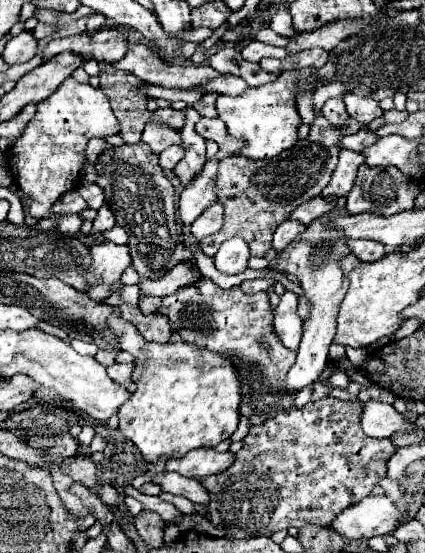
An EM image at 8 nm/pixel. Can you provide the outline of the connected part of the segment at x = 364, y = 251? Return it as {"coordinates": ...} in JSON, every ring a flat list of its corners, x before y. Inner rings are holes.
{"coordinates":[[348,241,348,247,360,261,378,261,386,255,386,245,380,241]]}

